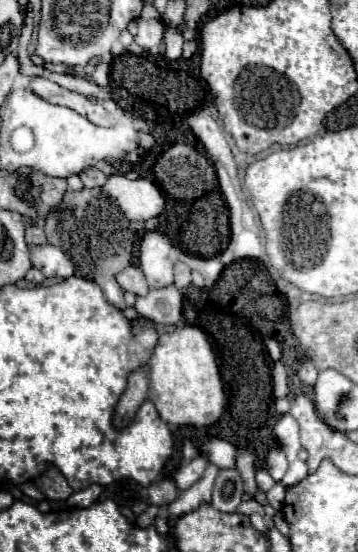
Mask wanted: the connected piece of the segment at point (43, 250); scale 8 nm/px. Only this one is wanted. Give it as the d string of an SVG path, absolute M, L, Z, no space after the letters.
M38 246L30 248L32 266L42 270L46 278L70 278L74 274L74 264L70 258L56 246Z

